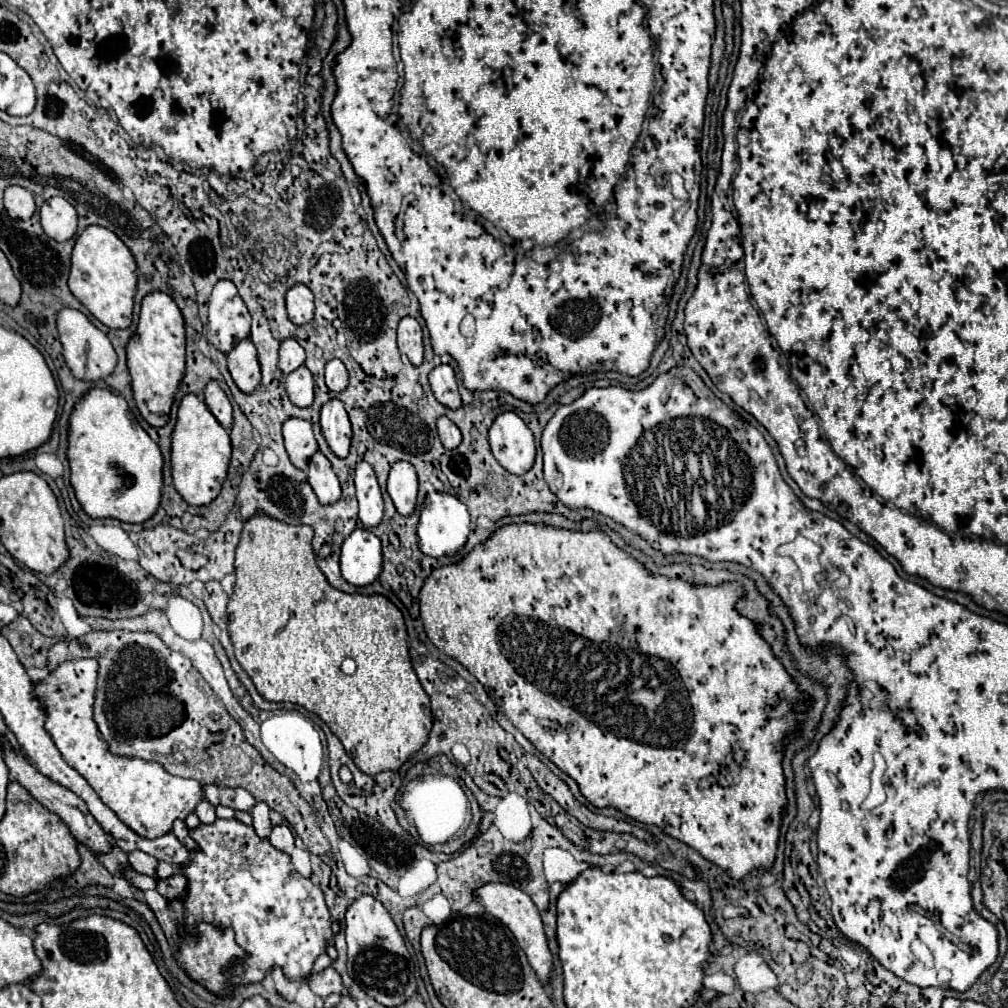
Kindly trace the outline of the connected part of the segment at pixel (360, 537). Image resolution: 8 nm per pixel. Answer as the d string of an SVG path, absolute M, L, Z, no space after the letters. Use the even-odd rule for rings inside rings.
M357 528L343 542L341 548L341 574L353 586L367 586L377 580L383 566L381 540L365 530Z

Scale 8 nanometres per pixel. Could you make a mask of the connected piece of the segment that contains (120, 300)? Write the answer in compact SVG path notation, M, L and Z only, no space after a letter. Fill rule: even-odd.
M87 226L77 238L71 254L69 288L75 298L107 328L129 328L133 320L133 300L137 288L137 264L131 250L103 226Z

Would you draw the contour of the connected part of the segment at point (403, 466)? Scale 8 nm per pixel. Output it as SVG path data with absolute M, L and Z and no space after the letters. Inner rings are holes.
M395 462L389 480L387 480L387 492L397 508L399 514L413 514L417 504L417 472L409 462Z

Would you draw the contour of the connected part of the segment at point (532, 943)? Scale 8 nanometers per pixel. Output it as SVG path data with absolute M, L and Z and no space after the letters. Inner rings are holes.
M501 882L481 886L481 888L475 892L475 898L477 898L479 904L483 904L483 906L487 908L489 914L493 914L495 918L499 918L499 920L513 932L513 936L517 938L519 946L521 946L523 952L527 954L529 964L531 964L533 970L537 972L537 978L539 978L543 984L549 982L551 970L553 970L553 954L551 954L549 944L547 944L547 936L545 936L545 930L543 930L541 914L539 914L539 910L537 910L537 906L533 904L533 900L531 900L525 892L517 890L515 886L501 884Z

